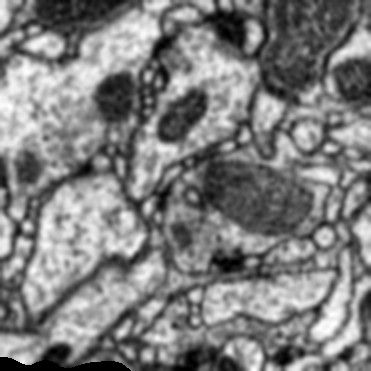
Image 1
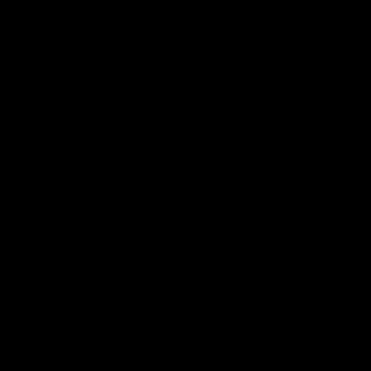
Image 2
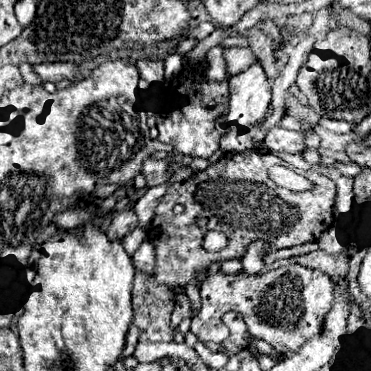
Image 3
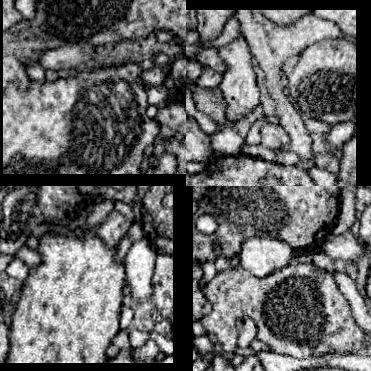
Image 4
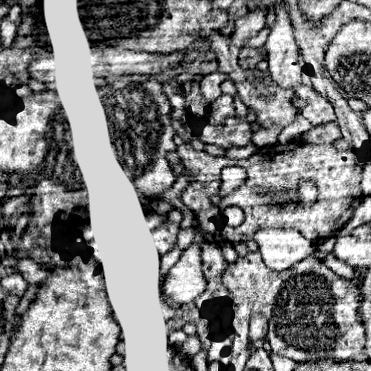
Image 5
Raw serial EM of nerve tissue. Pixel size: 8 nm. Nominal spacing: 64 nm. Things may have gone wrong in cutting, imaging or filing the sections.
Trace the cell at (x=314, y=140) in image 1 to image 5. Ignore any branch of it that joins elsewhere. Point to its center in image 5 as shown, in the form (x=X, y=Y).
(x=319, y=110)

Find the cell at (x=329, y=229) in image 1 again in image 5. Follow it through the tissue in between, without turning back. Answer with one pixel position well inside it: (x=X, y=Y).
(x=359, y=248)

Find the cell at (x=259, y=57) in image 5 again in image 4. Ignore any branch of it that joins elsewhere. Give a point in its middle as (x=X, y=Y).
(x=194, y=70)

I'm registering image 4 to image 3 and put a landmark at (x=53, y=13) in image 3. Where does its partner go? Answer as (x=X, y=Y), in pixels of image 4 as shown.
(x=54, y=0)

